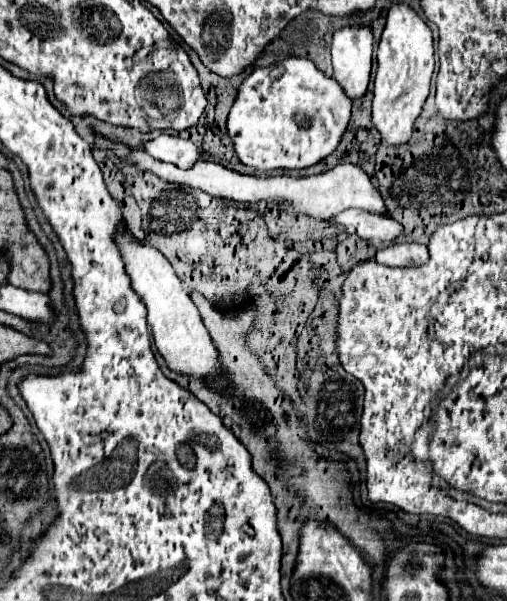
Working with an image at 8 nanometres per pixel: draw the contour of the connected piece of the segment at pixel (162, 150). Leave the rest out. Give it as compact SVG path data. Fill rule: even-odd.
M162 133L154 141L144 143L144 151L162 163L174 163L180 169L192 167L194 163L202 161L202 151L190 139L168 133Z

